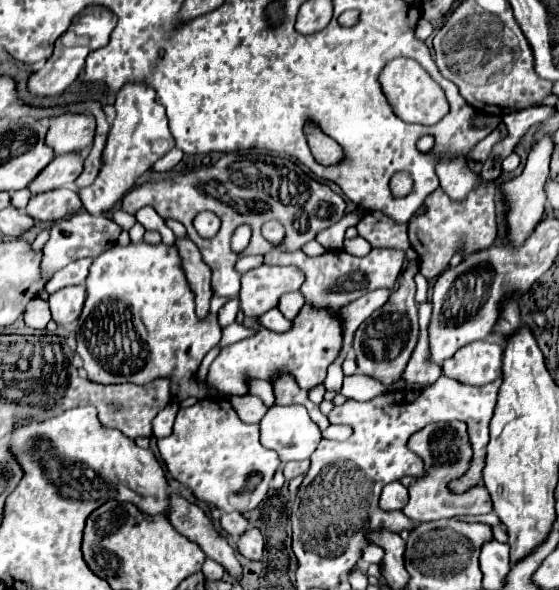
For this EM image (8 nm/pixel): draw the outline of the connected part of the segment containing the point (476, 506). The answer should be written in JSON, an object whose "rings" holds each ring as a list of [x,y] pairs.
{"rings":[[[450,421],[450,423],[432,423],[424,427],[422,431],[414,433],[408,441],[408,447],[418,453],[424,459],[426,465],[426,475],[416,479],[408,491],[410,491],[410,501],[404,507],[404,513],[408,517],[420,517],[422,523],[426,521],[438,521],[438,519],[448,519],[448,517],[460,517],[460,515],[484,515],[492,511],[490,495],[486,487],[474,487],[474,491],[466,491],[466,495],[454,495],[448,489],[448,481],[462,475],[470,463],[470,443],[468,443],[468,431],[466,423],[462,421]]]}

